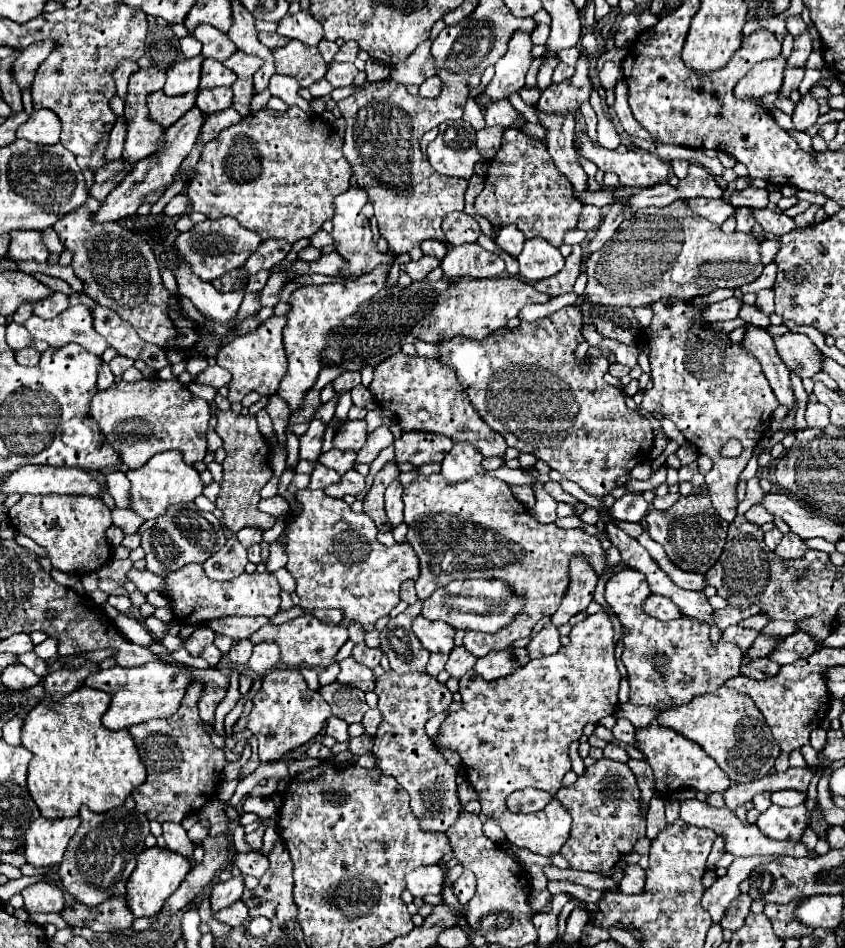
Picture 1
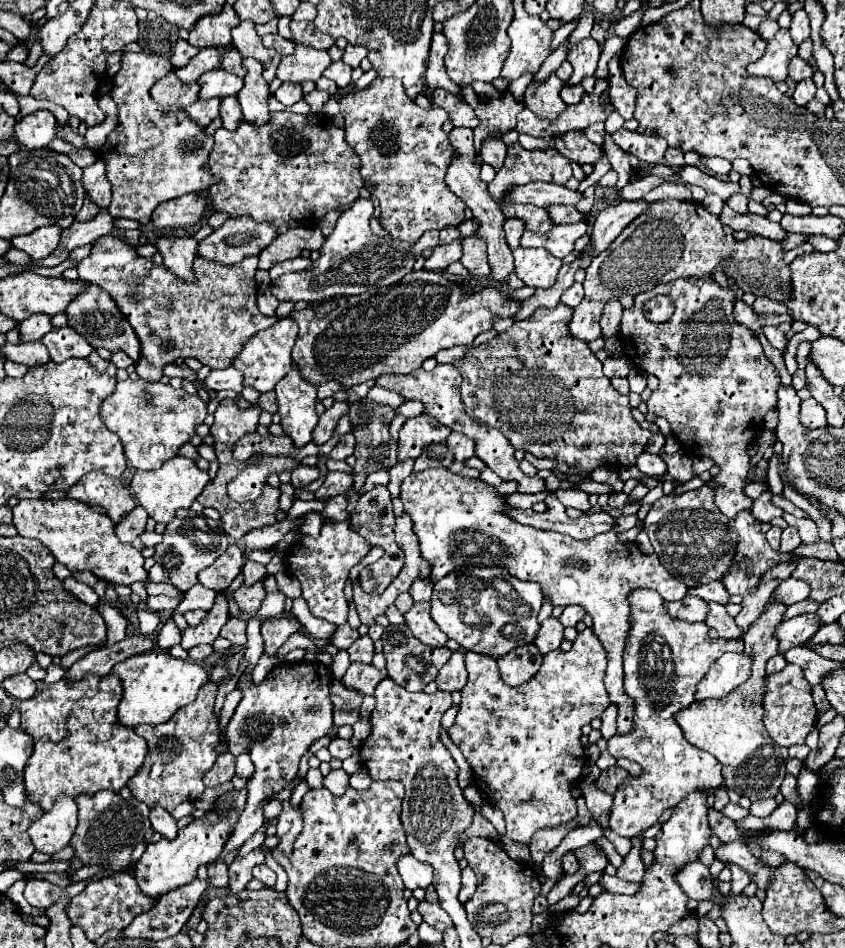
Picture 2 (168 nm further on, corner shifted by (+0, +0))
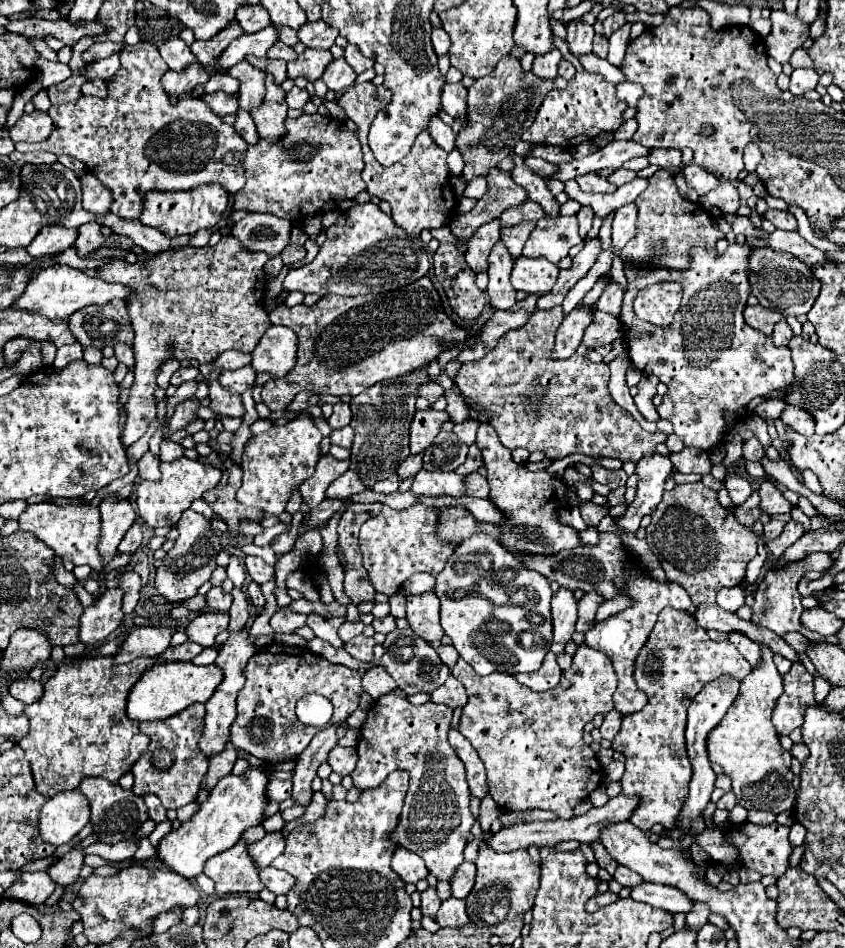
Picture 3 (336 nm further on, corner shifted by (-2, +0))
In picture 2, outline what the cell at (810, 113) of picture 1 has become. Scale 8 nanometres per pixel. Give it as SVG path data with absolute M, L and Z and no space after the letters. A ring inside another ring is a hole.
M808 78L808 80L798 82L798 86L796 86L794 94L792 94L792 100L794 100L798 106L806 108L806 104L814 98L814 94L816 94L816 86L814 86L812 78Z

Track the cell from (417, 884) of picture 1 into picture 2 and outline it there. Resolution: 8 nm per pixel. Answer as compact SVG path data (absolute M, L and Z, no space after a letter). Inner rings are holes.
M402 856L398 860L398 872L404 880L404 886L408 890L416 890L416 888L428 888L432 884L432 870L430 866L426 866L424 862L416 860L414 856Z

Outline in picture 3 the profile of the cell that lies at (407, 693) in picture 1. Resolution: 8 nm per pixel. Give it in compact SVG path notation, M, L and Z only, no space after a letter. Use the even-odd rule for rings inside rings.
M392 690L378 698L366 716L356 746L358 764L352 772L352 782L358 790L380 784L382 774L394 770L406 770L410 774L406 804L396 832L392 832L392 842L418 854L438 880L450 880L464 860L462 852L470 828L476 822L470 812L470 788L466 784L464 764L448 742L450 720L452 710L448 706L434 702L412 706L402 690Z

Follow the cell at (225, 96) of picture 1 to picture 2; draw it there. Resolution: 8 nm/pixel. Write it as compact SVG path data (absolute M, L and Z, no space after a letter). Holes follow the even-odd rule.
M236 96L222 98L222 102L220 102L220 118L222 118L226 128L230 128L230 130L238 128L238 124L242 122L242 112L240 112L240 104L238 104Z

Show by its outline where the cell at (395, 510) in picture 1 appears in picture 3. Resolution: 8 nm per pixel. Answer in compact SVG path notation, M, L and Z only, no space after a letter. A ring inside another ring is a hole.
M412 454L412 456L408 456L408 458L400 464L398 474L400 474L400 478L404 480L404 478L408 478L408 476L418 474L420 470L422 470L422 454Z

